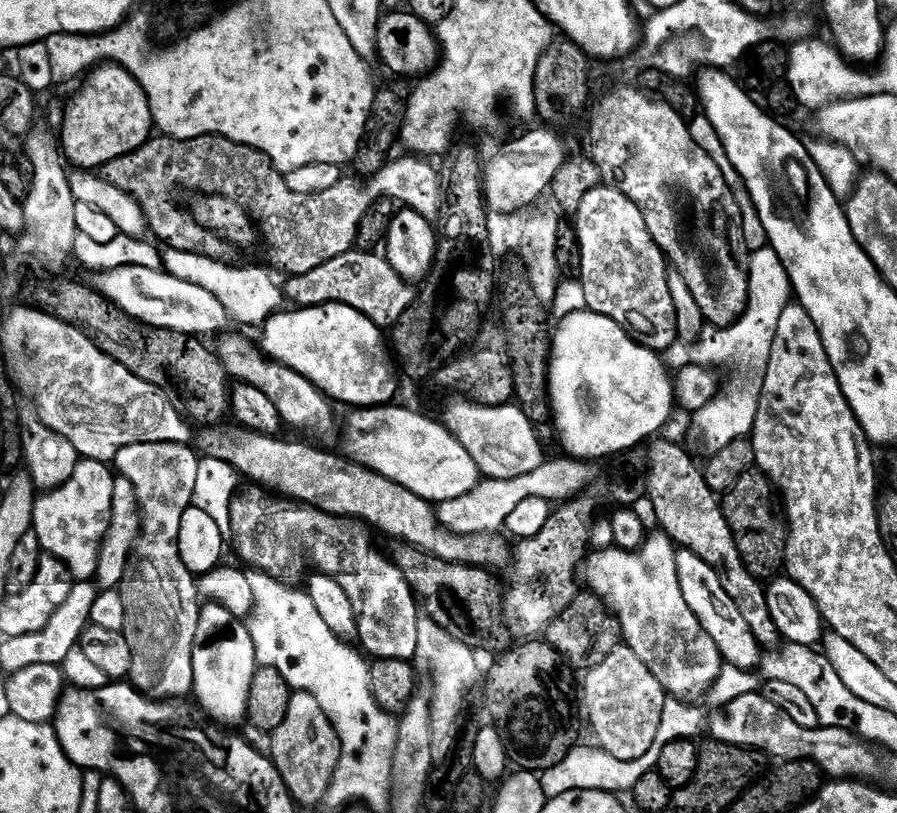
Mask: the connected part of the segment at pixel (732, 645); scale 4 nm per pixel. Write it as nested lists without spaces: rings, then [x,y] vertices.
[[[685,550],[677,553],[676,566],[682,596],[698,618],[699,624],[703,626],[703,630],[710,635],[715,646],[718,647],[721,659],[727,665],[729,663],[742,672],[754,669],[759,658],[762,658],[762,651],[736,607],[733,604],[726,604],[715,594],[711,586],[715,577],[713,569],[693,553]]]

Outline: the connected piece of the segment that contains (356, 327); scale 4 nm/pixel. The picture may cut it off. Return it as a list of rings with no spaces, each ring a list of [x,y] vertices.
[[[319,304],[319,306],[312,308],[291,310],[292,312],[275,311],[266,319],[262,330],[264,331],[262,348],[265,355],[277,365],[286,366],[306,378],[336,401],[348,404],[347,407],[373,407],[377,405],[380,400],[377,398],[380,394],[380,388],[386,382],[386,376],[380,366],[382,362],[382,346],[380,344],[382,330],[363,314],[345,304]]]

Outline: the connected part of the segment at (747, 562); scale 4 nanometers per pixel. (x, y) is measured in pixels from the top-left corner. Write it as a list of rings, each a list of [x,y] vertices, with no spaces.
[[[754,470],[740,472],[731,482],[726,495],[722,500],[724,518],[734,534],[734,542],[744,559],[744,565],[750,574],[757,578],[772,578],[781,571],[783,557],[780,553],[780,541],[778,542],[778,530],[782,528],[782,520],[776,517],[772,509],[773,491],[762,484],[761,475]]]

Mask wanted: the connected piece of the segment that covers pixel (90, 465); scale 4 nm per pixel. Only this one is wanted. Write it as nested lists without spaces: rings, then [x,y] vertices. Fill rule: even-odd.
[[[84,458],[61,488],[37,495],[31,526],[35,543],[62,561],[73,581],[88,582],[96,576],[100,546],[111,525],[115,480],[113,469],[105,461]]]

